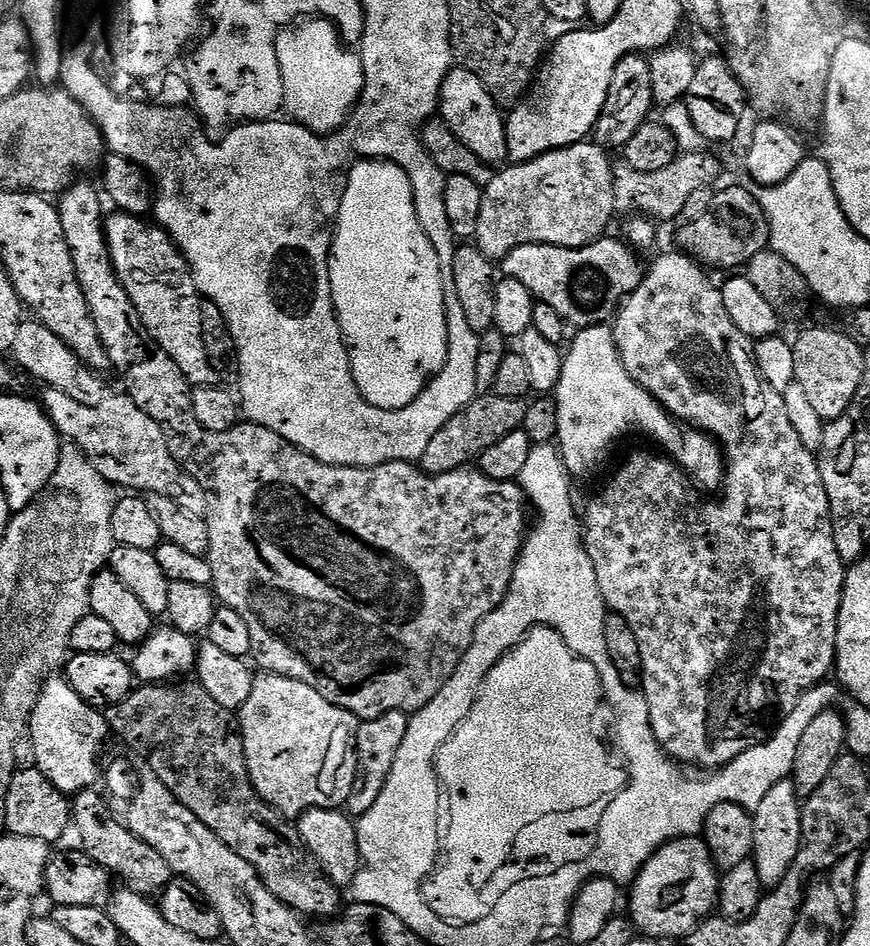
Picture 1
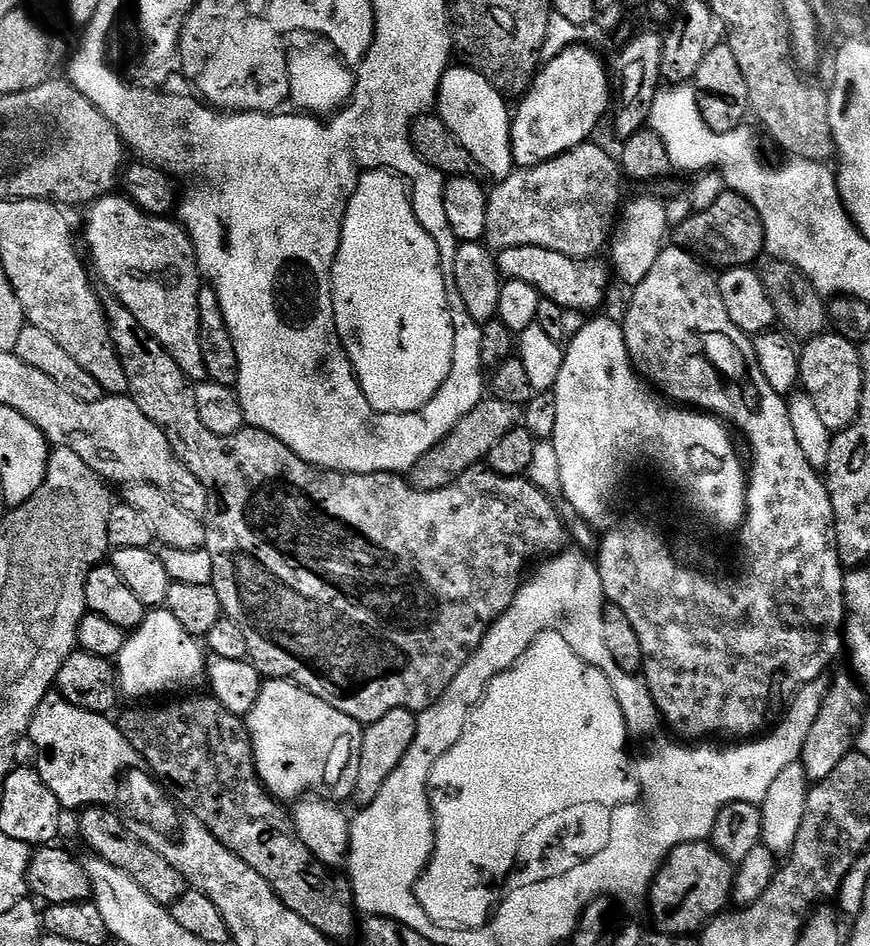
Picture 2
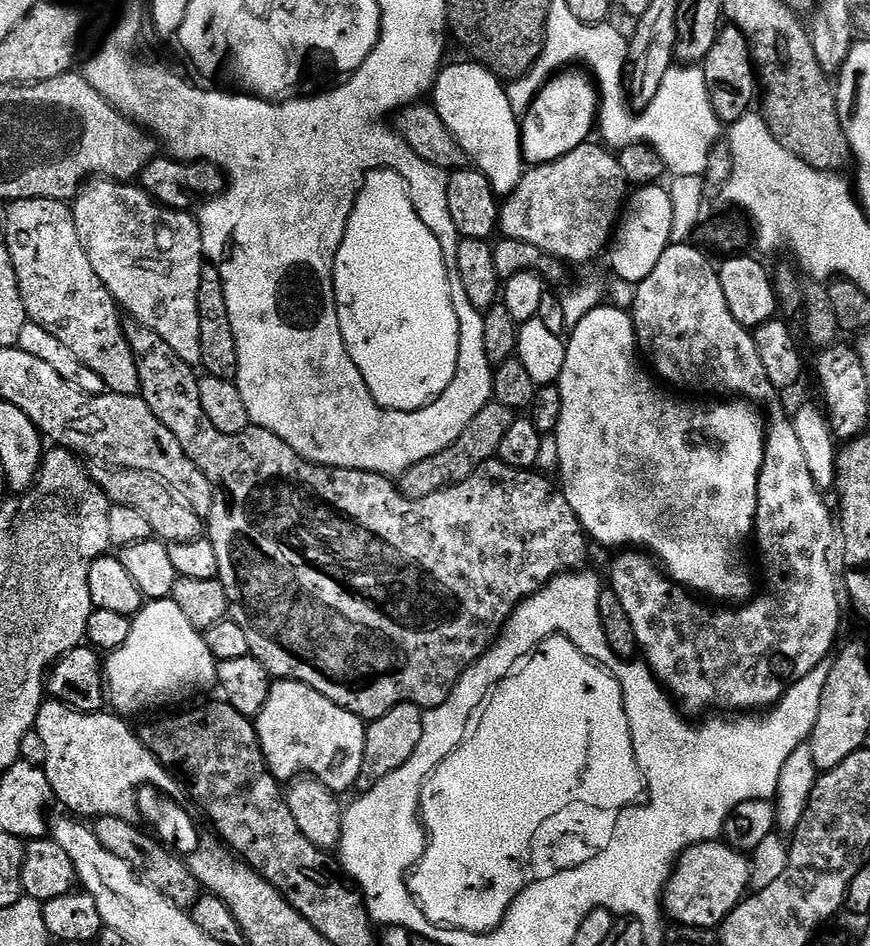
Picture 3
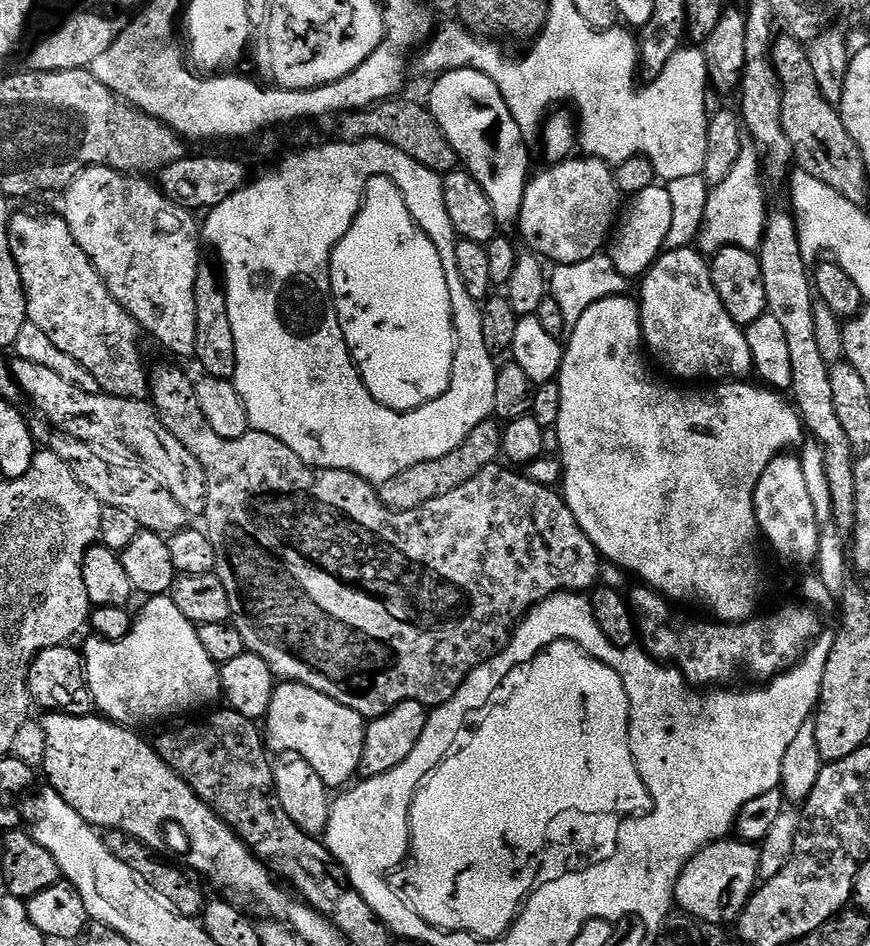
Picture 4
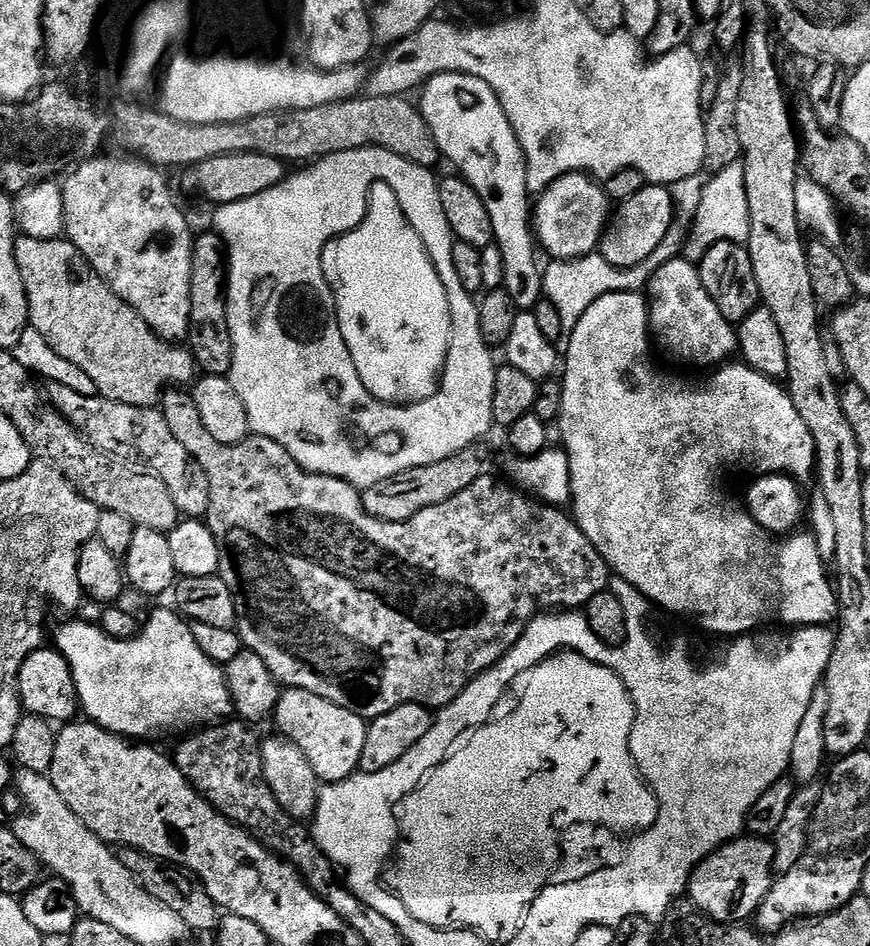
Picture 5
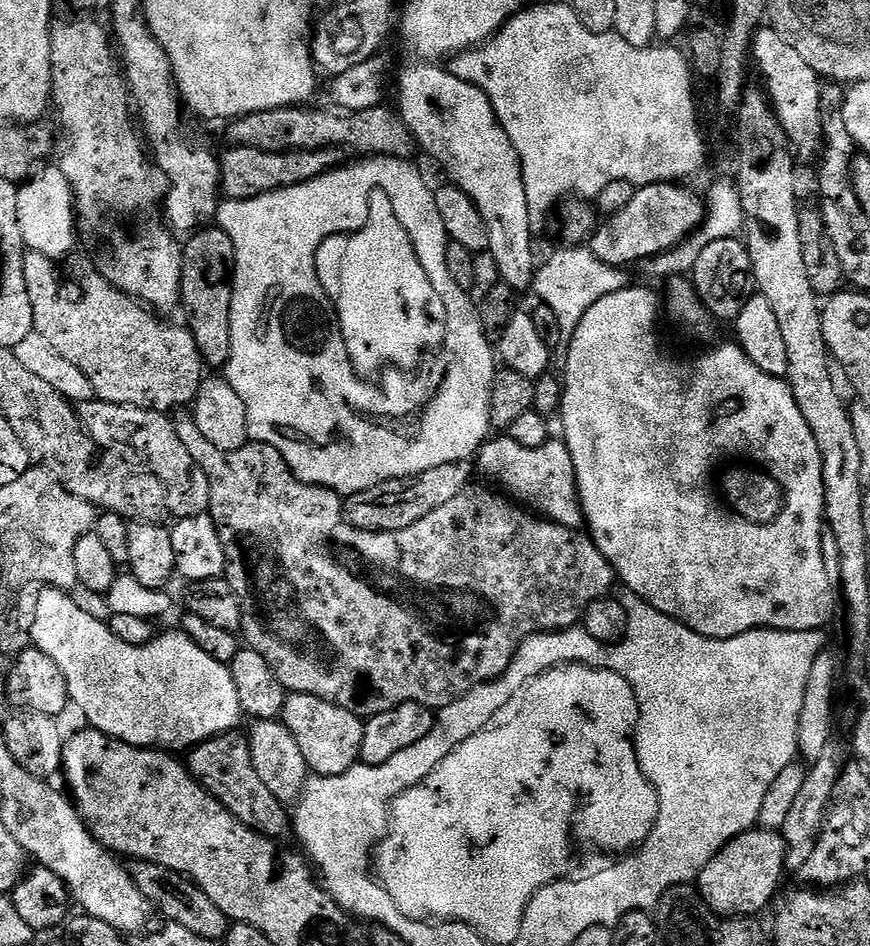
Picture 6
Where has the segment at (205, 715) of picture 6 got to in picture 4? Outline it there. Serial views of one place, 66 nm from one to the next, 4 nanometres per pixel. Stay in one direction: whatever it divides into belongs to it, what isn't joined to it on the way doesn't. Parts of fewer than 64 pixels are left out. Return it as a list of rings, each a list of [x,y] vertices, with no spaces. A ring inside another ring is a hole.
[[[171,595],[153,596],[143,601],[144,609],[133,619],[130,634],[121,640],[91,638],[82,647],[84,669],[88,674],[88,685],[95,711],[99,715],[125,726],[152,724],[155,720],[168,720],[195,708],[204,708],[222,696],[220,669],[206,654],[202,638],[196,633],[197,625],[191,624],[178,610]]]

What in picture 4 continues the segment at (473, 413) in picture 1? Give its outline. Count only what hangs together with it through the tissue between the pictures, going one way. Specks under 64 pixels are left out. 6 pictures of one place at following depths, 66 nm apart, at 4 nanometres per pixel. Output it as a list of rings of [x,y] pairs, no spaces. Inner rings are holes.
[[[495,419],[483,420],[450,454],[442,458],[434,458],[426,462],[418,462],[418,466],[410,466],[410,470],[402,470],[402,474],[394,474],[385,484],[379,485],[378,491],[381,500],[390,508],[402,510],[414,510],[426,502],[434,502],[434,498],[442,498],[442,494],[450,494],[450,490],[458,490],[458,486],[470,482],[481,470],[486,470],[486,466],[497,463],[501,459],[502,453],[502,428]]]

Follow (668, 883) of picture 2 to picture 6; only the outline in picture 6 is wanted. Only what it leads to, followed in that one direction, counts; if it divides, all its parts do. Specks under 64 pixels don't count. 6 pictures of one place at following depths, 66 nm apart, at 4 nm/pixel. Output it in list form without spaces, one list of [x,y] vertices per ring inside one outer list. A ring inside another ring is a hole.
[[[755,827],[736,836],[700,871],[698,895],[720,916],[755,917],[776,896],[780,879],[786,876],[786,842],[779,831]]]

